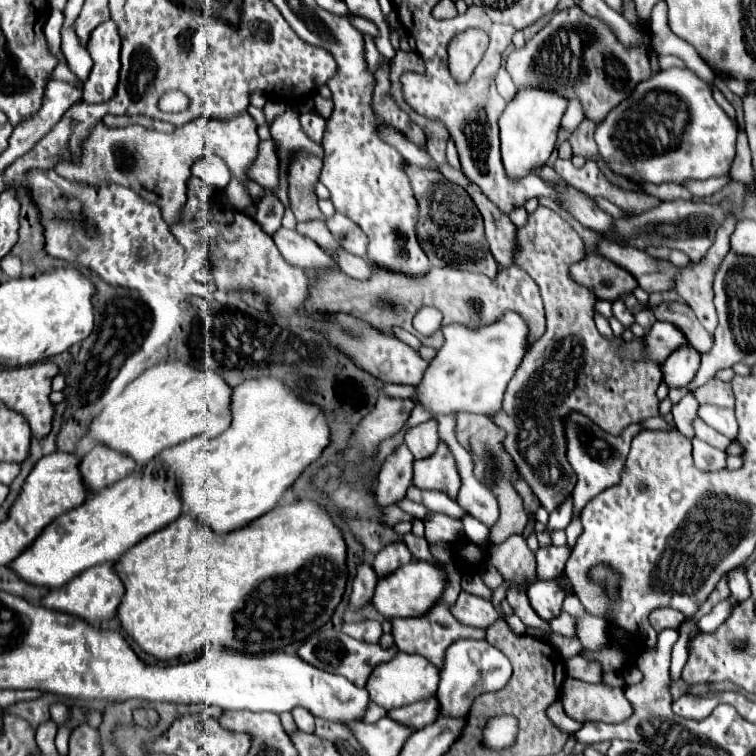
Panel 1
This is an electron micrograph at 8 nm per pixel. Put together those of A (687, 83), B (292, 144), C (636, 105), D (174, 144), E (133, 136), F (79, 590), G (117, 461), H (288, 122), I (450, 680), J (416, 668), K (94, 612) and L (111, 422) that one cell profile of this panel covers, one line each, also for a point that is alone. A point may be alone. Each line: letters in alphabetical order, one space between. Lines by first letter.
A C
B H
D E
F K
G
I
J
L

